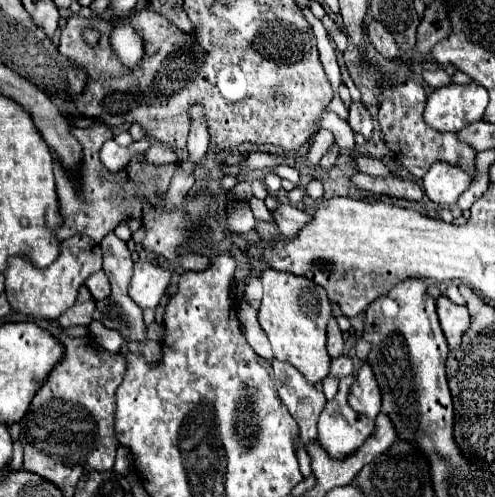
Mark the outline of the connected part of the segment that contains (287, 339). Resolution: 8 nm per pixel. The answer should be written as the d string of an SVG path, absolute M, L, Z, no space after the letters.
M273 268L261 272L261 282L263 300L259 308L259 324L273 346L273 356L277 360L293 364L311 384L321 382L329 374L331 364L331 358L325 348L325 326L331 318L331 302L325 290L319 286L317 294L317 286L311 280Z

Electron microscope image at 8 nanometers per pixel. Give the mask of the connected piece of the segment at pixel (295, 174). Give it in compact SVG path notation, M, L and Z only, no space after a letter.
M276 166L273 168L273 173L282 179L287 179L296 186L300 185L300 173L296 168L289 166Z

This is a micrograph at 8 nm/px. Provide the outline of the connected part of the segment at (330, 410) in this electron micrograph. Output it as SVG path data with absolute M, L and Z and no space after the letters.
M347 376L339 382L339 392L333 400L329 400L319 416L319 442L335 454L335 458L343 458L347 450L355 450L367 434L371 434L375 422L357 414L349 404L349 388L353 384L353 376Z

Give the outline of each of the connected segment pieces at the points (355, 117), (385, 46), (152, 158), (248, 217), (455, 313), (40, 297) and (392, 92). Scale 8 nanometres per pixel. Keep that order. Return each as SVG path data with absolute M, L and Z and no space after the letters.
M353 102L351 108L349 108L349 120L351 128L355 132L361 132L365 138L371 138L371 132L373 132L373 124L371 124L371 116L367 112L367 108L359 102Z
M371 20L371 22L365 24L365 34L367 34L369 42L375 46L375 50L379 54L383 54L385 58L393 60L393 58L397 58L401 54L395 40L393 40L393 36L377 20Z
M151 142L151 148L145 152L145 162L149 164L171 164L171 162L177 162L175 158L175 152L167 146L167 144L161 144L161 142Z
M233 202L227 206L227 228L233 234L245 234L255 226L253 214L247 202Z
M441 294L437 298L437 314L439 314L439 322L447 338L447 344L453 350L455 346L459 346L459 338L463 336L463 330L467 330L469 326L467 306L457 306L445 294Z
M77 234L77 236L61 242L57 260L47 268L37 268L25 256L11 258L11 266L5 272L5 278L7 278L5 294L7 294L13 310L35 316L35 318L53 320L53 318L59 318L67 308L73 306L79 288L85 284L85 280L91 274L97 274L99 270L103 270L103 256L101 256L99 244L91 238L87 238L85 234Z
M407 80L405 84L399 84L397 88L385 90L385 94L379 100L379 124L383 132L385 146L401 160L401 164L415 176L423 178L423 174L431 168L433 162L445 160L457 166L463 166L471 176L475 176L475 152L469 150L469 146L459 144L455 134L443 134L437 130L431 130L423 122L423 108L425 108L425 92L419 84L413 80Z

